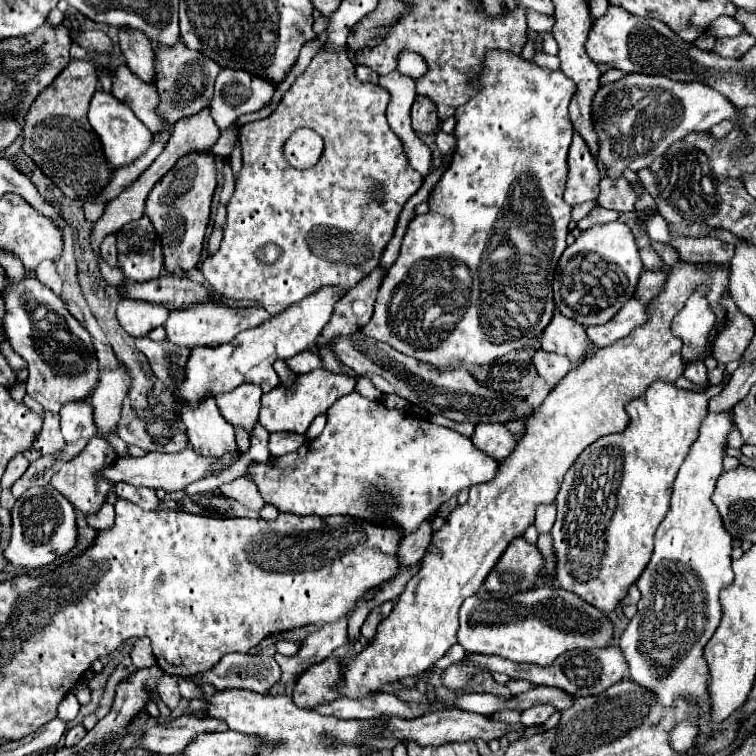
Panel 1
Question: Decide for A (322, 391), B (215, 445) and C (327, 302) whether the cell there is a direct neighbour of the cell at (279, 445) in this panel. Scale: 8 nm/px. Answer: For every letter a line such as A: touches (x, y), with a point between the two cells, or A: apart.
A: touches (288, 431)
B: apart
C: apart

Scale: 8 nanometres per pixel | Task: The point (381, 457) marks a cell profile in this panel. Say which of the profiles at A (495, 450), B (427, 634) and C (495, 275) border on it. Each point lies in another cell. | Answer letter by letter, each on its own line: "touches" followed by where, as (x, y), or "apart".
A: touches (481, 451)
B: touches (489, 479)
C: apart

